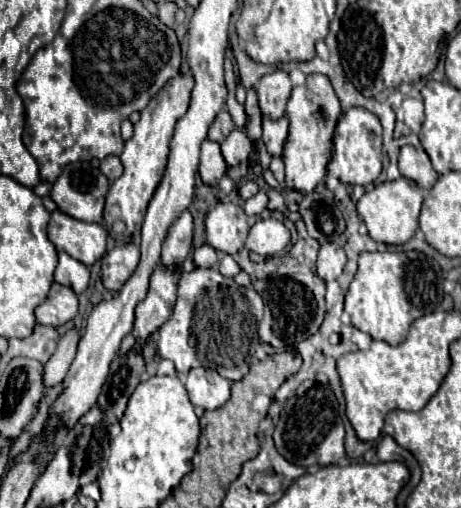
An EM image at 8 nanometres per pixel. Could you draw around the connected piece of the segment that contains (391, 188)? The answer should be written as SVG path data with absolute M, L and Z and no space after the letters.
M399 177L389 183L375 185L369 189L359 201L357 201L357 213L365 221L369 229L369 237L377 243L387 243L387 245L403 245L407 243L417 227L419 227L419 209L423 203L423 189L405 177Z

